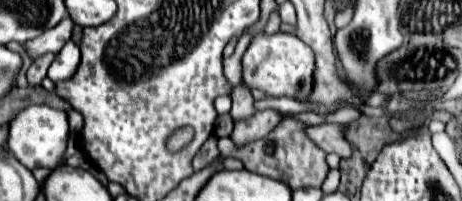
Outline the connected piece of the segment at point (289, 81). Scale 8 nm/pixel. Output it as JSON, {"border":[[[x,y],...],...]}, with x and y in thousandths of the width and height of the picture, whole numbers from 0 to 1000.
{"border":[[[556,169],[526,269],[526,408],[539,438],[578,458],[582,478],[626,478],[639,498],[660,498],[677,428],[677,338],[677,249],[639,169]]]}

